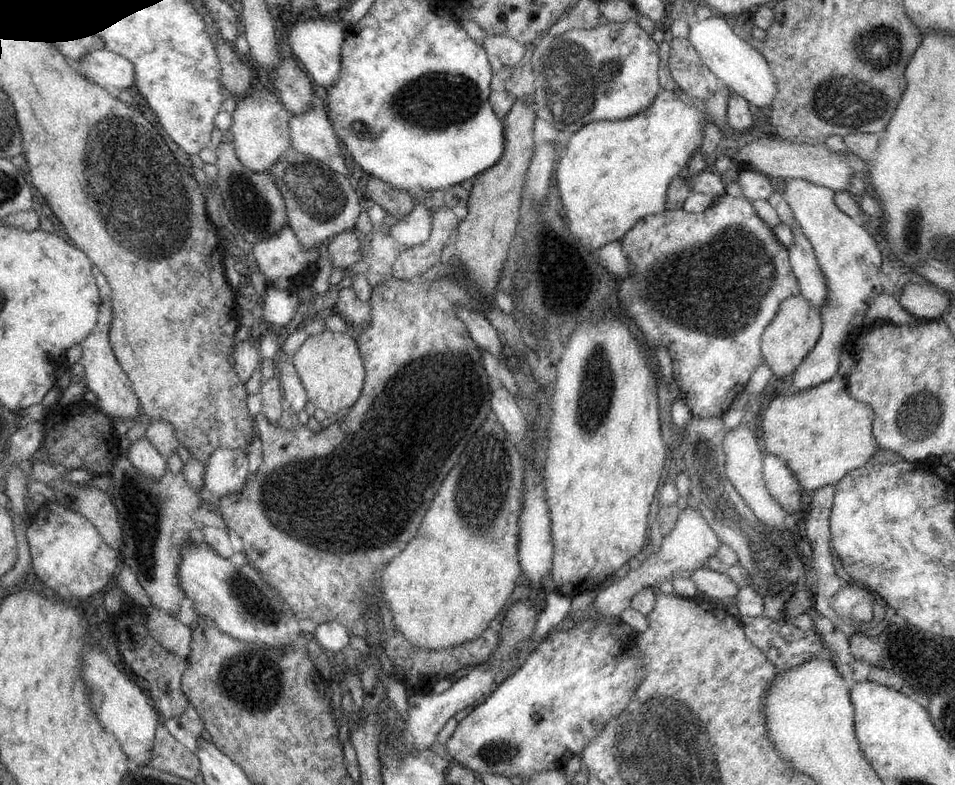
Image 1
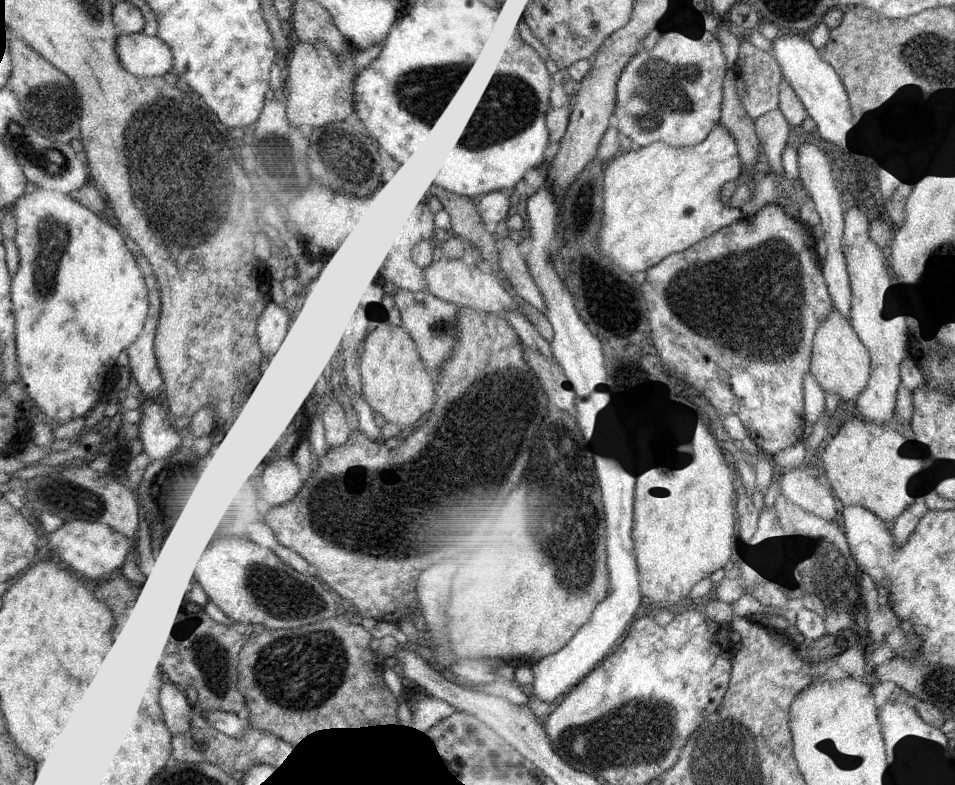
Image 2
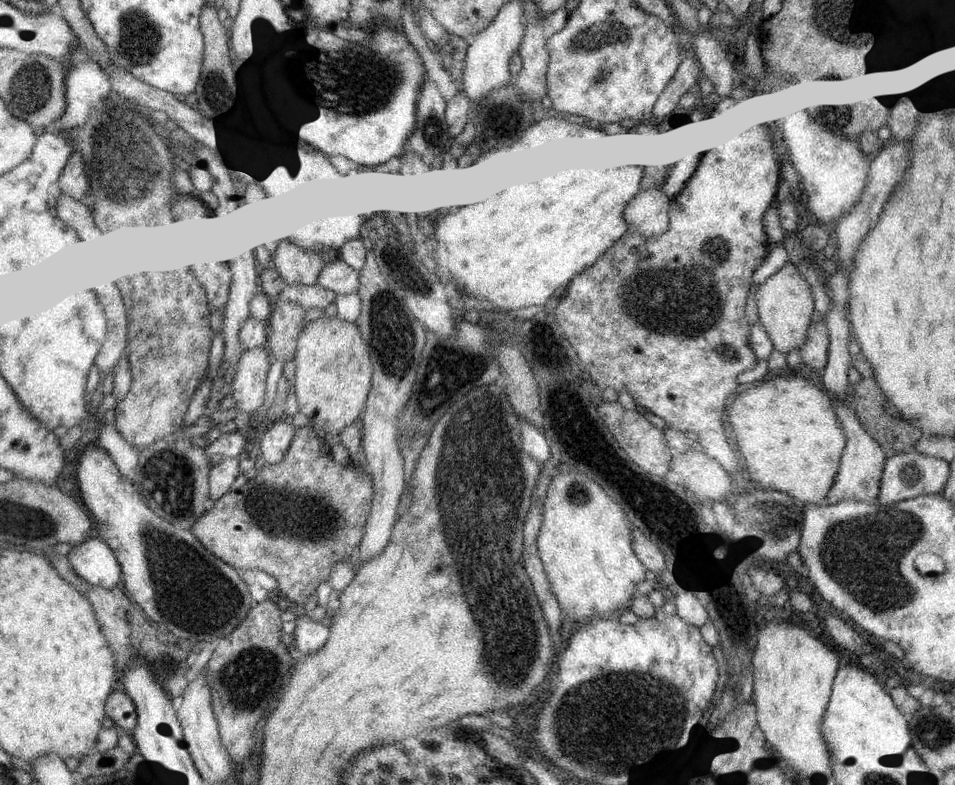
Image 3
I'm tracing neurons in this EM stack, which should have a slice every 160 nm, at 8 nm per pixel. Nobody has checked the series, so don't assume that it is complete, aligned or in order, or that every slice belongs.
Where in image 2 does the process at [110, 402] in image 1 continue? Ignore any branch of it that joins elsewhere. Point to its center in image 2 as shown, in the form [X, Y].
[141, 356]

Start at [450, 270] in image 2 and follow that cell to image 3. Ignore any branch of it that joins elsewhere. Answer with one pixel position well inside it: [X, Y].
[341, 277]

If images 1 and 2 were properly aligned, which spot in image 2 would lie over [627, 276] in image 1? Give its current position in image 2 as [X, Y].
[679, 292]

